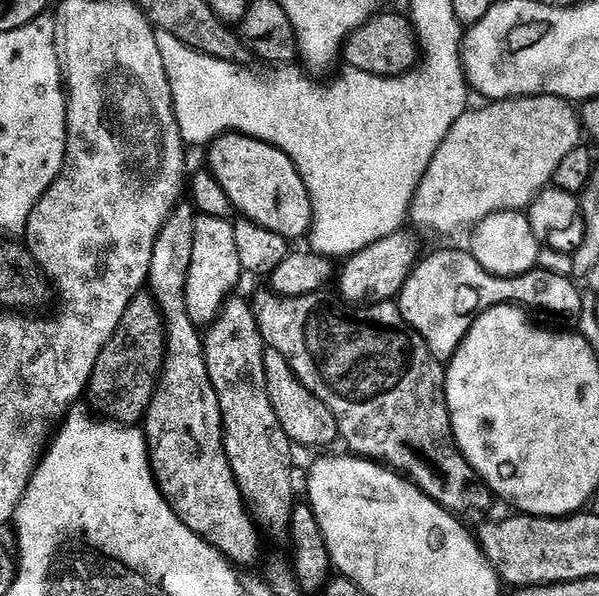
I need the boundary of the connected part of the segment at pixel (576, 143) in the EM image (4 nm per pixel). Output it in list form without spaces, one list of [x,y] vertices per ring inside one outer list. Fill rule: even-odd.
[[[520,96],[497,100],[484,112],[468,110],[449,130],[411,203],[410,219],[435,232],[451,232],[462,224],[474,226],[494,212],[518,212],[552,183],[557,166],[574,148],[580,147],[580,113],[557,96]]]

